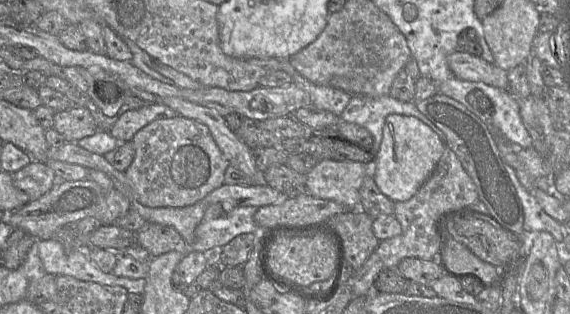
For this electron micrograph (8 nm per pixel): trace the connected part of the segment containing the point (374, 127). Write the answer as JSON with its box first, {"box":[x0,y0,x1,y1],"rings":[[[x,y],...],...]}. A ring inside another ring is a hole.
{"box":[341,94,446,156],"rings":[[[390,94],[380,97],[352,95],[341,115],[341,120],[366,128],[373,136],[371,153],[375,156],[380,148],[385,119],[390,114],[414,116],[428,125],[446,145],[446,136],[432,121],[422,114],[413,101],[403,102]]]}

